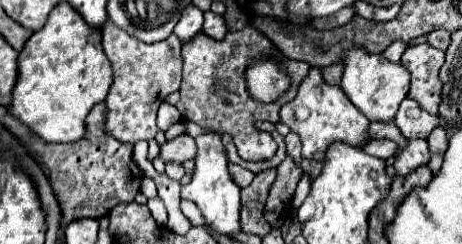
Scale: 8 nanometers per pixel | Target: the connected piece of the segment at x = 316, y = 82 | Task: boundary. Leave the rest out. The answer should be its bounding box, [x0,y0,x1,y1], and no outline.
[280,68,370,160]

